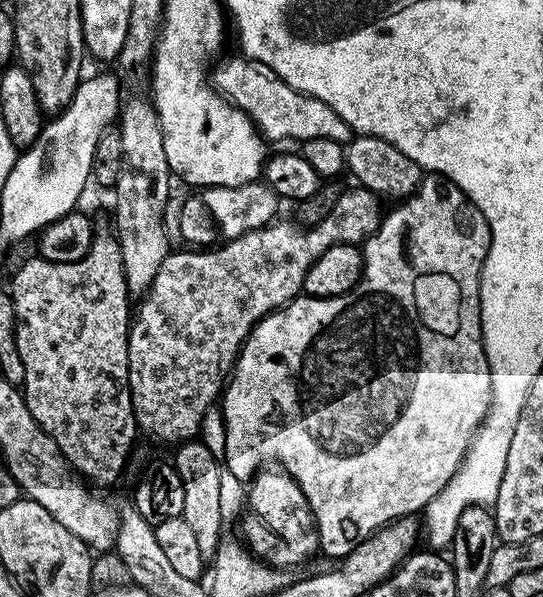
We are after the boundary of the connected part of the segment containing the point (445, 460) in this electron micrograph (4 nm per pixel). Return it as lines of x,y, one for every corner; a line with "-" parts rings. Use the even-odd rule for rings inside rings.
425,175
421,179
419,186
416,187
416,191
403,202
397,204
400,204
397,208
392,208
389,212
387,209
383,213
375,234
363,241
364,272
353,288
341,296
331,296
321,300
313,296
301,295
299,298
284,305
283,308
278,308
276,311
271,312
269,316
264,316
260,319
252,328
252,333
245,340
244,347
240,349
240,354
237,356
235,365
222,389
222,411
224,414
224,425
226,426
226,450
224,451
222,461
223,467
228,468
230,474
234,474
234,478
248,482
261,471
264,464
262,463
263,460
277,460
278,463
276,464
292,476
294,482
301,488
302,494
305,495
306,502
309,503
310,510
316,519
317,534
320,539
319,551
323,554
325,552
328,556
336,556
335,558
343,558
350,555
359,544
366,542
368,538
379,532
381,528
387,528
393,520
400,520
403,516
423,513
424,507
448,485
450,478
460,469
460,464
464,461
464,455
468,453
470,442
475,438
476,431
479,430
480,424
486,418
488,408
492,404
492,379
490,378
488,359
484,353
484,335
480,325
480,271
484,265
486,254
490,250
490,242
492,241
490,226
486,222
482,210
478,210
478,206
474,206
474,202
468,200
467,194
457,184
450,182
444,176

